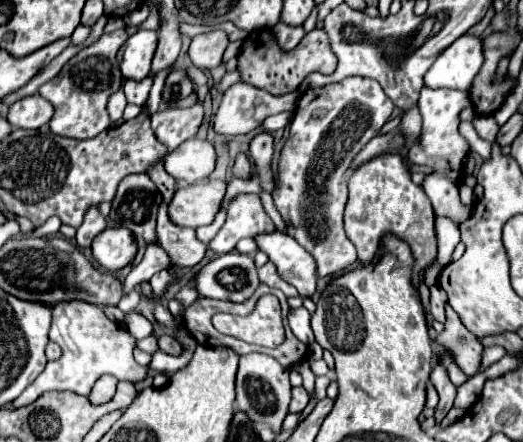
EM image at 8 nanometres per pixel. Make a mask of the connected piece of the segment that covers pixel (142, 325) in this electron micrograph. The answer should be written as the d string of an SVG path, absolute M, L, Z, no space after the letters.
M134 311L126 313L123 324L127 331L137 340L149 336L153 331L152 323Z

